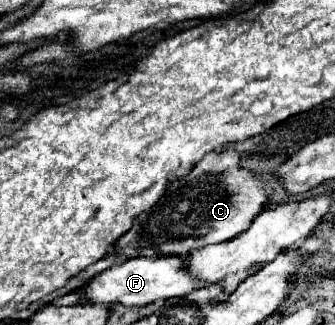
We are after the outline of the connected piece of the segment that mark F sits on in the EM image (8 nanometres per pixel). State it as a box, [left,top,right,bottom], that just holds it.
[82,256,204,306]

